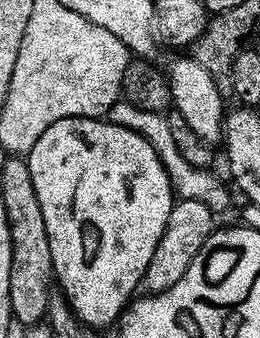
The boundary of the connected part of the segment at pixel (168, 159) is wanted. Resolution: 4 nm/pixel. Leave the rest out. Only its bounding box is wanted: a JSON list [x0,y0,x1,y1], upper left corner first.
[106,98,228,210]

